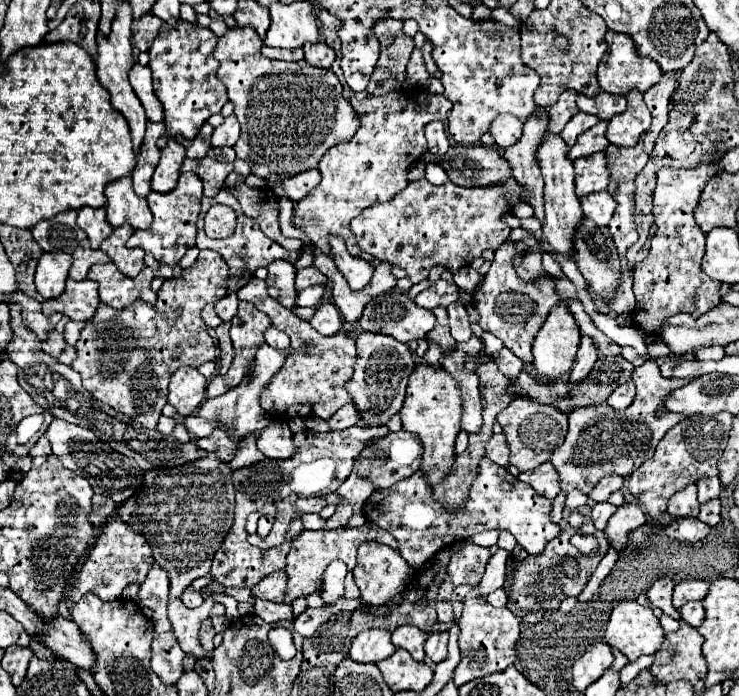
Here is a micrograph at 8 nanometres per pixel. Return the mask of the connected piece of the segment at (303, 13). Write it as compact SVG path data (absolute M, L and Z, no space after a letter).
M308 1L298 3L274 3L270 7L270 29L266 33L264 45L268 47L284 47L284 49L296 49L304 43L318 43L318 21L312 15L312 7Z

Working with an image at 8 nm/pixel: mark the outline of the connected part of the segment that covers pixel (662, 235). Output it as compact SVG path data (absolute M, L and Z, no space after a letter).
M718 159L712 163L702 163L696 169L674 171L664 167L658 171L652 209L658 231L652 239L646 259L634 265L636 309L632 313L632 321L648 335L660 335L660 325L664 325L664 321L676 313L692 313L692 317L700 317L700 313L708 313L708 309L722 303L720 283L712 281L700 269L706 235L694 221L694 209L698 205L700 193L708 179L716 173Z

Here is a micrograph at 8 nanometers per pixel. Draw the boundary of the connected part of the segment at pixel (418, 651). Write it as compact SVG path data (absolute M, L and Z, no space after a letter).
M404 625L404 627L398 627L394 629L392 633L392 643L396 647L402 647L406 649L416 661L424 661L424 643L428 639L428 633L426 631L420 631L418 627L412 627L412 625Z

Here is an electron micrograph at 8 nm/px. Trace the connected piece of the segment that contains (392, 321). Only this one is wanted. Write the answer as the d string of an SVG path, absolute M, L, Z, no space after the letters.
M396 289L386 291L378 297L374 297L366 307L364 313L360 317L360 327L362 331L370 331L370 333L382 333L382 335L390 335L394 339L398 339L400 343L408 343L412 339L420 339L426 337L426 333L436 325L436 317L432 311L418 307L406 293L400 293Z

